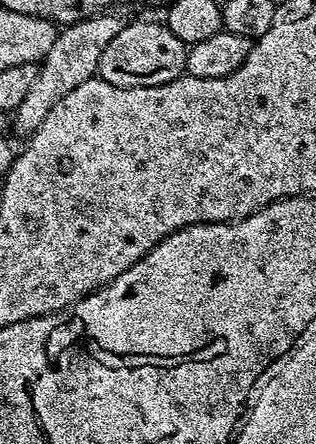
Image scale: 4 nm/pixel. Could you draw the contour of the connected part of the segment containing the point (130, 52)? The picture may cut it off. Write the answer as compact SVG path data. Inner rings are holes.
M135 20L124 23L121 34L116 34L114 38L109 38L109 46L105 46L105 51L101 53L101 62L99 63L98 79L109 82L113 86L121 86L122 88L148 88L149 86L161 86L173 82L178 76L184 75L187 70L187 50L188 45L181 42L181 38L177 38L177 34L173 34L173 30L169 30L166 23L155 20Z

